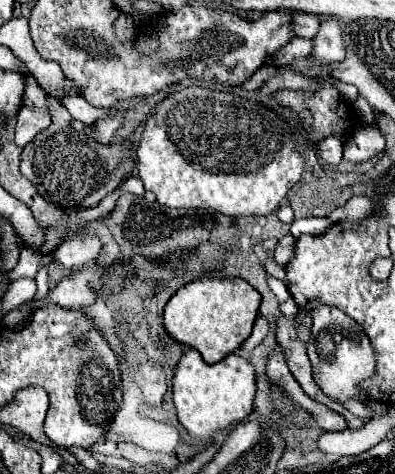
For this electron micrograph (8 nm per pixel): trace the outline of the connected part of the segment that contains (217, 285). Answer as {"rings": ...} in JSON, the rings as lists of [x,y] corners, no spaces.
{"rings":[[[199,279],[181,287],[169,299],[163,313],[163,327],[177,343],[193,347],[209,365],[213,365],[237,351],[249,337],[259,303],[261,295],[243,279]]]}

